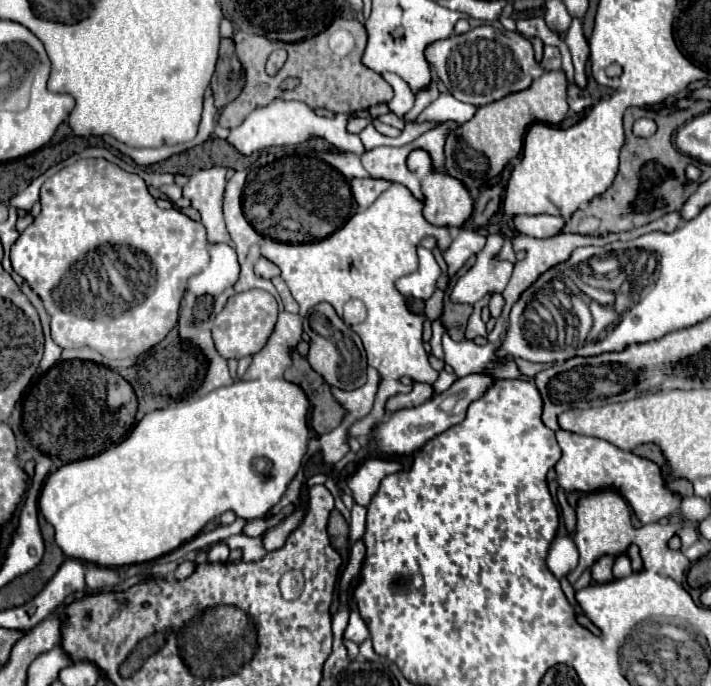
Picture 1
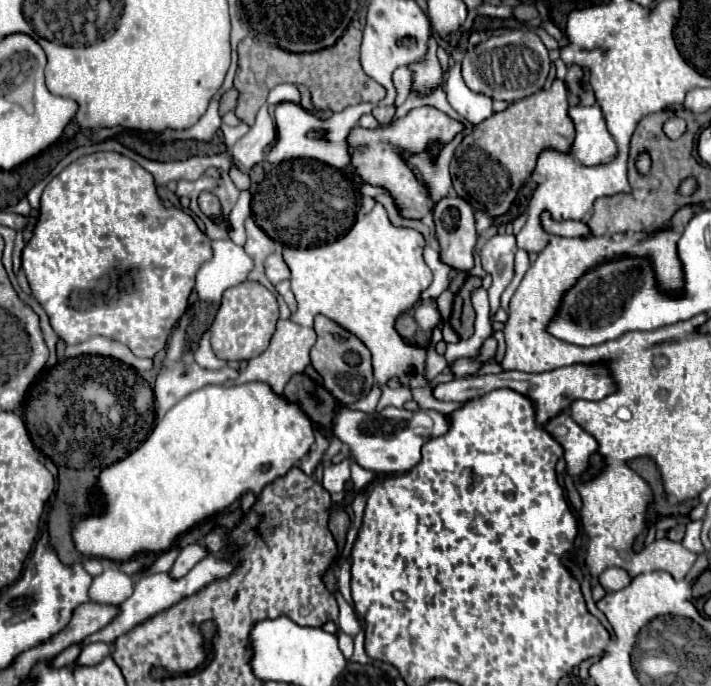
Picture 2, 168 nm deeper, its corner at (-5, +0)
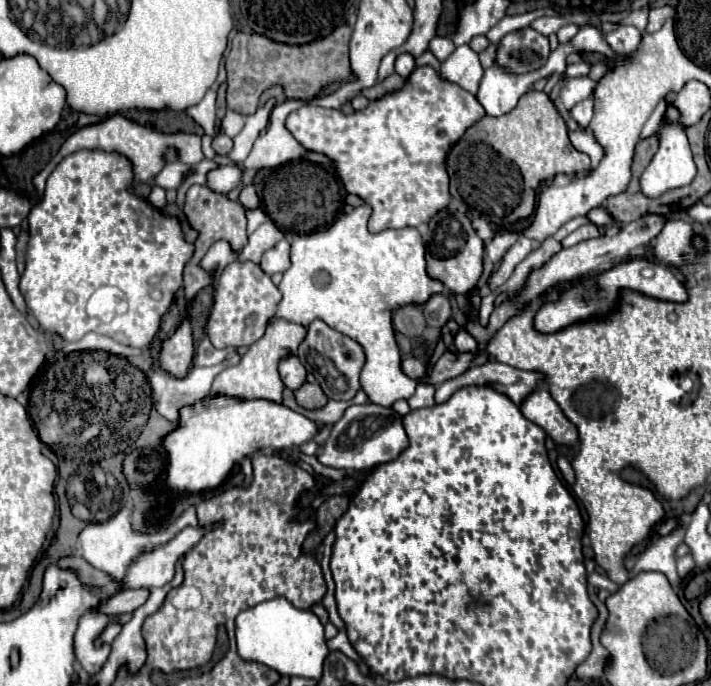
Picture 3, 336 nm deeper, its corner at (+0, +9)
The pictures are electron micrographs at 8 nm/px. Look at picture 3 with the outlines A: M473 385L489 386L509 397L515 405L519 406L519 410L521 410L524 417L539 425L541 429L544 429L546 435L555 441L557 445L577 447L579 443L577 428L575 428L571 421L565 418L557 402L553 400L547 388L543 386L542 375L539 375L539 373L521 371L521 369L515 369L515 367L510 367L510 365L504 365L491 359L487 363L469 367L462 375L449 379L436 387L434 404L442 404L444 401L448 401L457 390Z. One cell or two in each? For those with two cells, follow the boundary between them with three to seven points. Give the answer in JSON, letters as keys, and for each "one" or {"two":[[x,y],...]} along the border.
{"A":{"two":[[541,384],[529,394],[519,405]]}}

